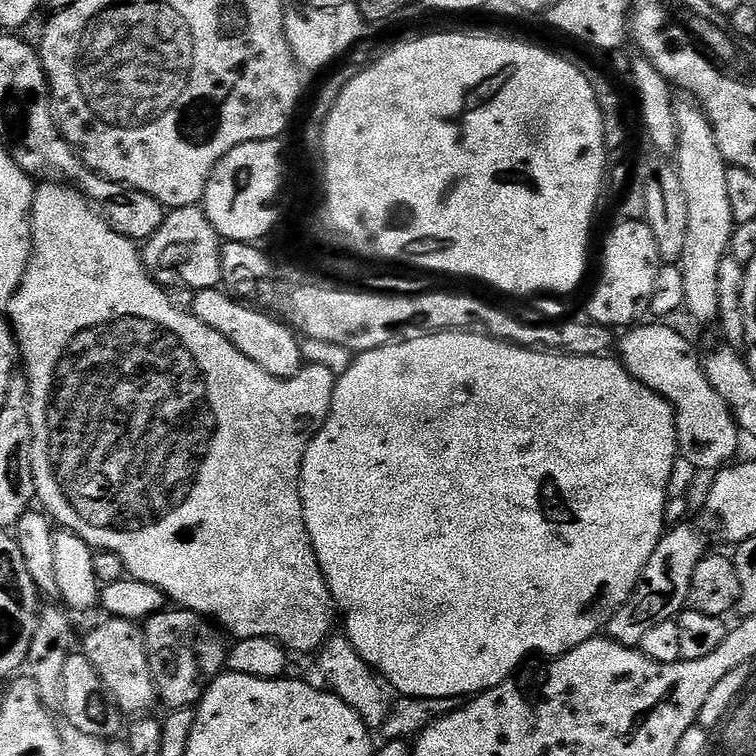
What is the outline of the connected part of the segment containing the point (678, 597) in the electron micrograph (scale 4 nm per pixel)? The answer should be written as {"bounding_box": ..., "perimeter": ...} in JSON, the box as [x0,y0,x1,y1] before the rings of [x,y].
{"bounding_box":[607,522,706,646],"perimeter":[[[681,522],[669,527],[664,537],[658,542],[650,562],[646,566],[640,585],[632,592],[632,597],[616,616],[608,623],[607,635],[618,644],[638,646],[654,626],[667,620],[676,620],[685,611],[689,603],[688,595],[698,562],[706,555],[704,536],[692,525],[692,522]]]}

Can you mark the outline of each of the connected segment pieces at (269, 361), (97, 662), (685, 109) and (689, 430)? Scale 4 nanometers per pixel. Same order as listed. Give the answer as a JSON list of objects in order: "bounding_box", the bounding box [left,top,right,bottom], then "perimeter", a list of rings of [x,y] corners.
[{"bounding_box":[191,287,305,380],"perimeter":[[[219,287],[202,288],[196,293],[191,313],[203,324],[210,326],[210,330],[218,330],[222,338],[238,346],[238,350],[242,350],[242,354],[246,354],[250,362],[258,362],[258,366],[262,366],[266,374],[274,374],[279,380],[291,380],[293,376],[297,376],[301,368],[305,367],[297,333],[275,315],[267,316],[266,313],[259,312],[256,308],[247,308],[244,304],[247,303]]]},{"bounding_box":[82,618,157,718],"perimeter":[[[104,618],[101,624],[94,625],[85,634],[82,652],[90,658],[90,662],[94,662],[94,670],[98,670],[121,712],[136,718],[151,713],[152,707],[157,707],[156,683],[150,674],[144,629],[137,621]]]},{"bounding_box":[674,98,737,325],"perimeter":[[[684,98],[675,105],[677,120],[677,146],[674,165],[681,178],[683,193],[689,204],[689,222],[686,227],[686,244],[678,267],[685,282],[684,308],[700,324],[715,325],[720,318],[718,306],[718,266],[732,247],[732,231],[737,222],[730,210],[730,197],[726,174],[730,167],[718,150],[714,126],[708,121],[704,109],[691,99]]]},{"bounding_box":[618,322,742,473],"perimeter":[[[649,322],[633,326],[618,340],[618,359],[624,369],[641,380],[647,388],[657,392],[676,412],[678,452],[683,463],[691,464],[701,473],[715,473],[737,459],[742,433],[732,417],[722,394],[710,386],[704,373],[701,353],[668,322]]]}]

